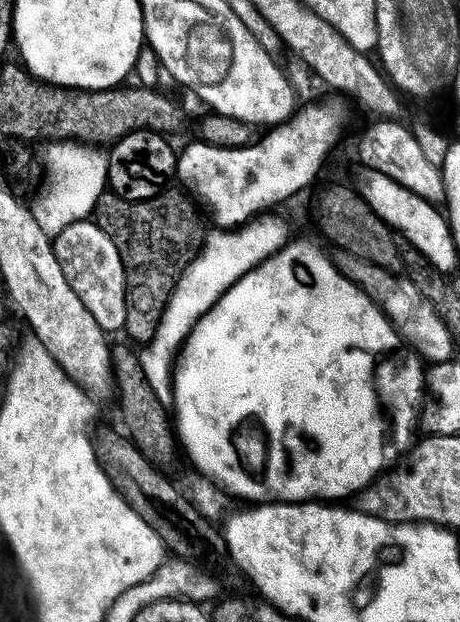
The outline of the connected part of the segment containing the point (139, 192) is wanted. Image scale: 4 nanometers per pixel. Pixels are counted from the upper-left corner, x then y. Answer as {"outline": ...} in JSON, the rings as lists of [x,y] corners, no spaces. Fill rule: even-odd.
{"outline":[[[136,131],[128,133],[113,145],[109,149],[110,162],[108,158],[109,191],[129,201],[151,200],[167,191],[178,175],[179,157],[168,141],[165,135],[158,135],[155,131]]]}

